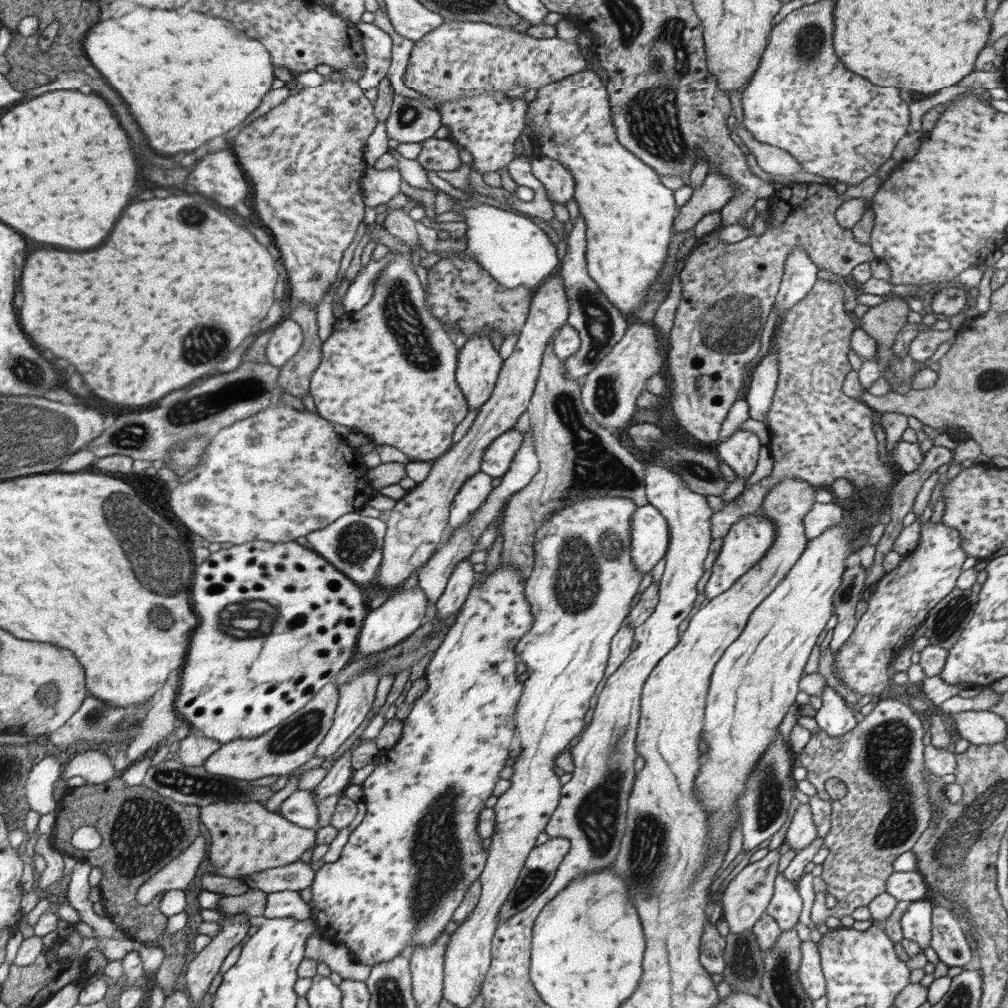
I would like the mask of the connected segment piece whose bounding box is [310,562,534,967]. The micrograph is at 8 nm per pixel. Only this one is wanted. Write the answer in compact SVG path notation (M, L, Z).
M513 564L501 565L488 575L482 583L481 574L477 573L477 582L469 592L468 598L461 606L460 615L449 629L440 647L432 654L425 678L428 682L428 689L423 696L414 703L414 707L406 719L403 720L402 736L394 748L385 749L380 752L378 765L372 771L362 786L364 787L364 798L366 803L366 816L362 822L350 833L350 838L344 846L341 856L337 862L324 864L316 872L311 888L311 908L313 909L313 919L320 932L325 936L332 937L339 944L344 945L354 956L356 962L366 964L366 966L376 966L378 962L392 961L400 953L409 954L416 945L432 944L440 933L446 928L447 922L452 919L452 915L459 908L469 886L479 879L489 856L489 850L484 850L482 837L476 831L478 813L485 807L484 802L493 795L493 790L500 779L500 770L506 766L506 761L510 756L508 752L516 748L515 738L515 710L518 699L522 696L524 685L518 681L516 676L516 664L519 657L515 653L516 643L532 628L534 619L529 607L529 602L524 596L526 580L521 578L517 566Z

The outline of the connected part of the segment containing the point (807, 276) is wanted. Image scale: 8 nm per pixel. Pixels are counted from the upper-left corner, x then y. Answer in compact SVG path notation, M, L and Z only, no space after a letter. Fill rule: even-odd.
M801 246L793 248L785 262L785 271L774 302L774 310L778 316L776 324L780 323L784 314L812 290L817 281L818 270Z

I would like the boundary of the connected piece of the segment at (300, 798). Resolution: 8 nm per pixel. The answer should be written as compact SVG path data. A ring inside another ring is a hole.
M313 789L294 791L280 803L277 813L301 828L318 829L319 810Z

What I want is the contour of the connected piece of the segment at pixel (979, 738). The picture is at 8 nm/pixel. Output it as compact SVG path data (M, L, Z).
M960 711L953 713L956 730L961 738L975 745L998 744L1005 741L1007 724L992 711Z

